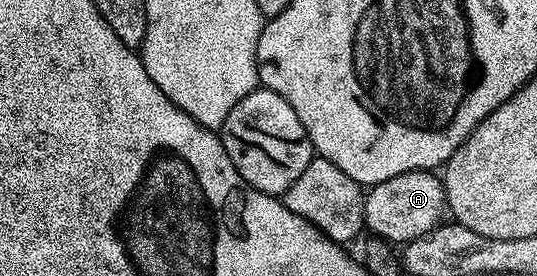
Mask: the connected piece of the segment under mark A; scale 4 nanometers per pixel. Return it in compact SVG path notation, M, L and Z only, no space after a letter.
M431 171L393 175L393 179L385 179L385 183L370 186L363 198L366 228L388 243L406 243L433 231L444 220L443 213L445 217L443 183Z

